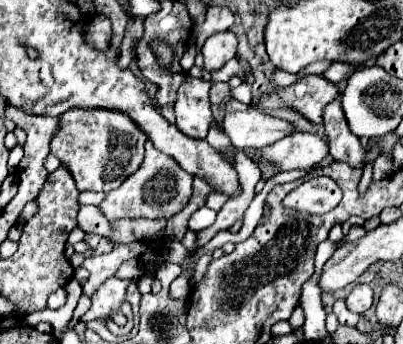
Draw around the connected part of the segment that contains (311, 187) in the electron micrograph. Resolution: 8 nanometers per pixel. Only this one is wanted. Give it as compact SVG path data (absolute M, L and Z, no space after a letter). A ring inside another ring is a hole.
M310 177L300 183L294 191L290 191L282 205L294 211L306 212L311 215L322 215L340 203L342 191L330 177Z

